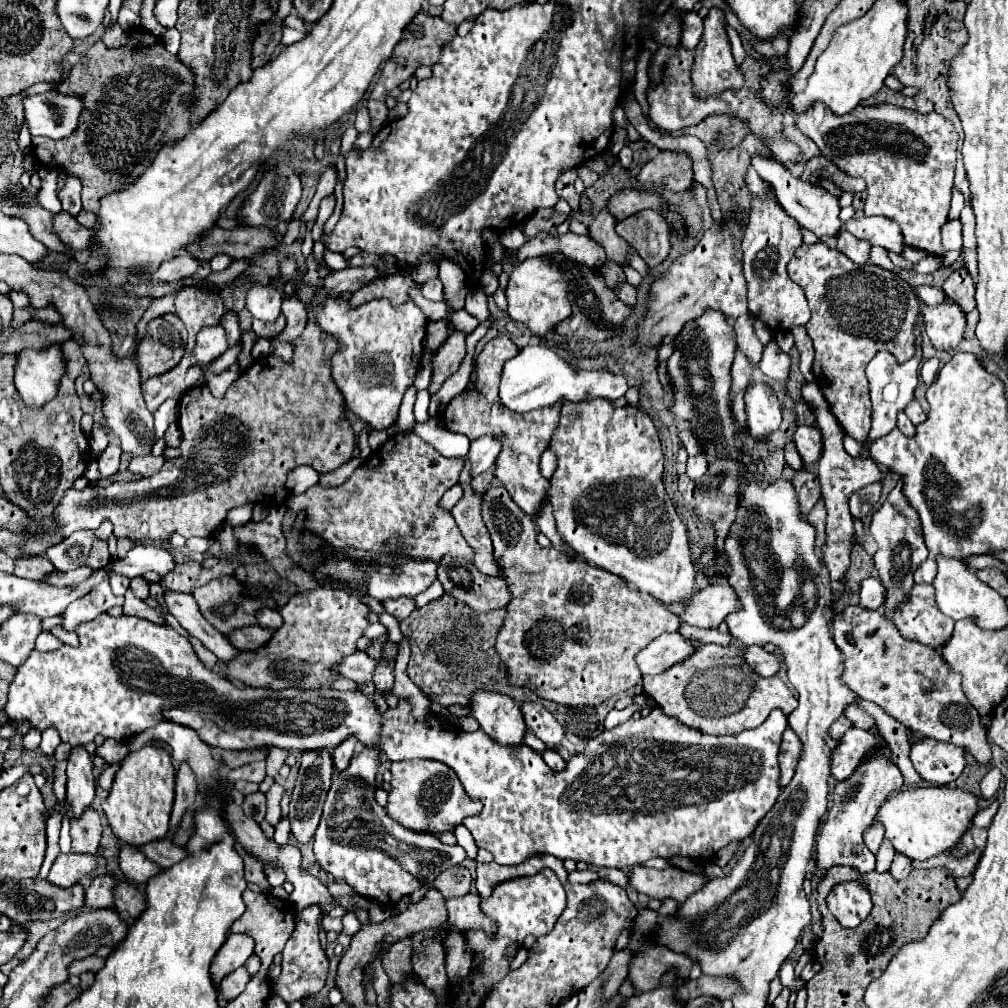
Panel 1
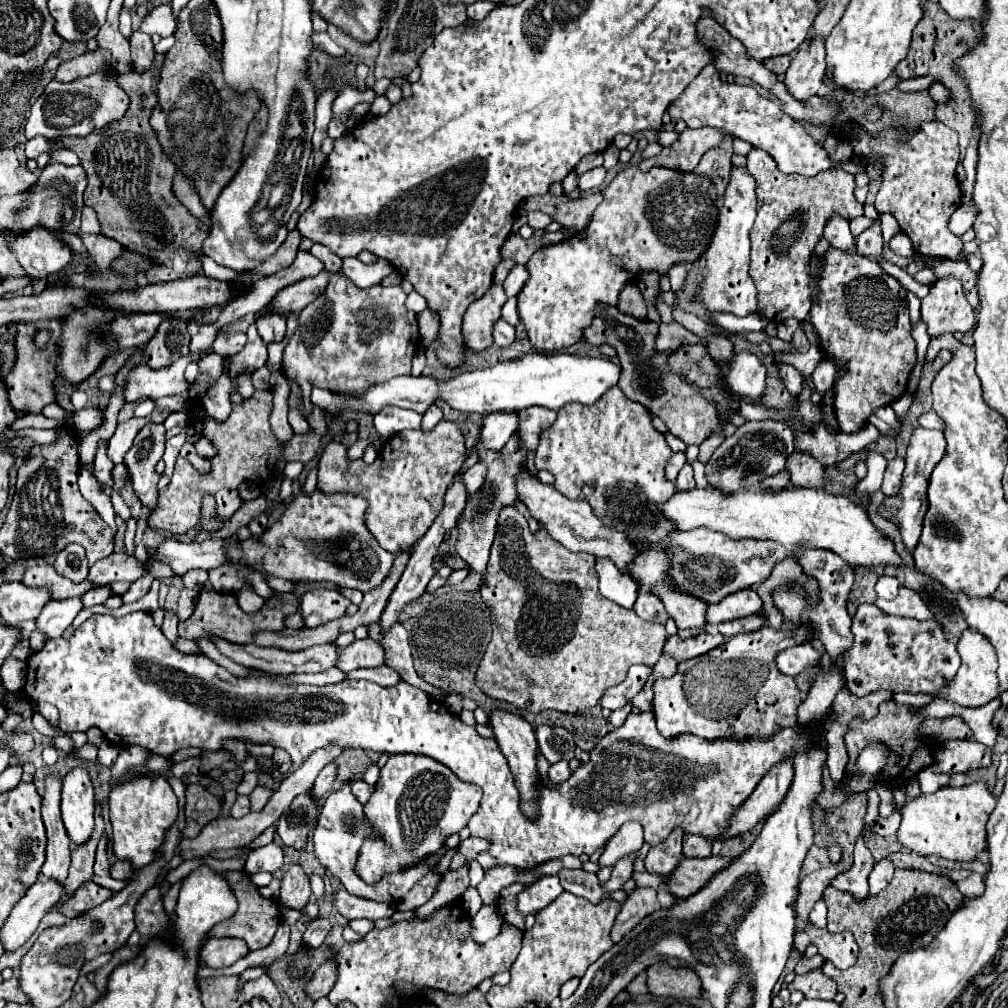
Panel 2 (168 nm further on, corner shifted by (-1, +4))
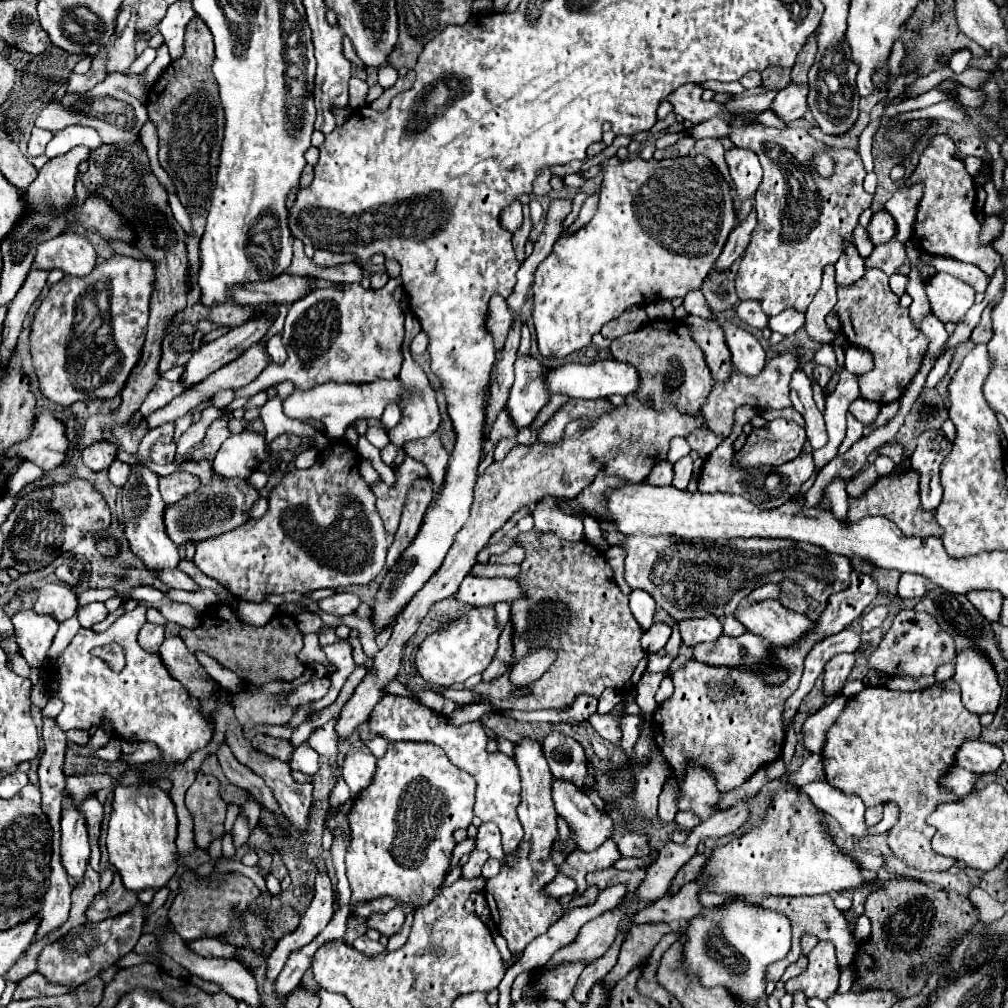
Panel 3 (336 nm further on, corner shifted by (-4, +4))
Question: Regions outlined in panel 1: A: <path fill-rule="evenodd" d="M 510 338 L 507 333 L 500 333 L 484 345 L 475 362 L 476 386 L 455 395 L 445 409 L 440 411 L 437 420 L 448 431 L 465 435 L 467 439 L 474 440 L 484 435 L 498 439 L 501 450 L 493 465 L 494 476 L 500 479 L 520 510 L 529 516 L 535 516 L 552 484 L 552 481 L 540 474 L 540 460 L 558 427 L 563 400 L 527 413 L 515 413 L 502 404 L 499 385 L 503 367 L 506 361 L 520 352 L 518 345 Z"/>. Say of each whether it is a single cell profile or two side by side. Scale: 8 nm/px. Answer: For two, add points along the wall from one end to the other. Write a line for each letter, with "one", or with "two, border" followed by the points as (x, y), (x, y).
A: one

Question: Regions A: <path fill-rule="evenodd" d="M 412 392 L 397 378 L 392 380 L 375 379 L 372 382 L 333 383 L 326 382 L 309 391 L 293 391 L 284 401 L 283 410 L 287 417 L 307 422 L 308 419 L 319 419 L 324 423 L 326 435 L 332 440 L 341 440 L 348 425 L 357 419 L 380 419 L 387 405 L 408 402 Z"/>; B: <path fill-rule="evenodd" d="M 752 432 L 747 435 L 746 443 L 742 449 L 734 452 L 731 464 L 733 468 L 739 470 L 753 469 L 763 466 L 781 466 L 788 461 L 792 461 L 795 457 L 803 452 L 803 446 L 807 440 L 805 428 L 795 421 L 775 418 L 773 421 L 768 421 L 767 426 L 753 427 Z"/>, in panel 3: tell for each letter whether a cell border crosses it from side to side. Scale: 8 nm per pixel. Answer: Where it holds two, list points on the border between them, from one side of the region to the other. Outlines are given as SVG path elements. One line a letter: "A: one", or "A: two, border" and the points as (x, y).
A: one
B: one

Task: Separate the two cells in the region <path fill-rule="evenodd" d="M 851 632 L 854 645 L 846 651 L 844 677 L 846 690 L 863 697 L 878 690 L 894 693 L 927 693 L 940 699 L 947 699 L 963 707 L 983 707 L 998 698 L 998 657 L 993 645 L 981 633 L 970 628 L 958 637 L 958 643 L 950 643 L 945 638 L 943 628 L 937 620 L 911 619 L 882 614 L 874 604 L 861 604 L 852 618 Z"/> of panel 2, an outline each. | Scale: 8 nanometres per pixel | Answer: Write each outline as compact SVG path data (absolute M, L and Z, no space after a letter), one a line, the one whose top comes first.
M861 604L852 618L851 632L854 645L846 651L842 659L845 662L844 677L846 690L863 697L878 690L889 690L894 693L927 693L937 697L946 683L953 679L961 664L960 655L954 643L945 638L943 628L937 620L911 619L901 616L882 614L874 604Z
M970 628L965 629L958 638L956 648L961 660L959 670L953 679L946 683L945 688L940 690L937 697L953 701L953 703L967 708L983 707L998 698L998 657L996 651L987 638Z

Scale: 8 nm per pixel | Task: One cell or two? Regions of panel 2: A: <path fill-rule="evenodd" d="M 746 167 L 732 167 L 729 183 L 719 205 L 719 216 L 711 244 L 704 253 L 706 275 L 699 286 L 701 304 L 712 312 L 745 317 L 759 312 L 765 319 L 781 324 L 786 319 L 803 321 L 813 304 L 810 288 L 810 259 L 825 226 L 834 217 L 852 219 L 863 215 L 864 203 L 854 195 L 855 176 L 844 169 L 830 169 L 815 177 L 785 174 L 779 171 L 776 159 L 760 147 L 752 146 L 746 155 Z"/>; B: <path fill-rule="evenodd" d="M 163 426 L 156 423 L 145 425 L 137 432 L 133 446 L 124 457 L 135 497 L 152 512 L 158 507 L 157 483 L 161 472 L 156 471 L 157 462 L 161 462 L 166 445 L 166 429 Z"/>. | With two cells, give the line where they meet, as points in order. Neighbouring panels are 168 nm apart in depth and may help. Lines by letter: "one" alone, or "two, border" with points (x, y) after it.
A: two, border (746, 166), (756, 181), (756, 211), (748, 233), (747, 272), (756, 290), (757, 311)
B: one

